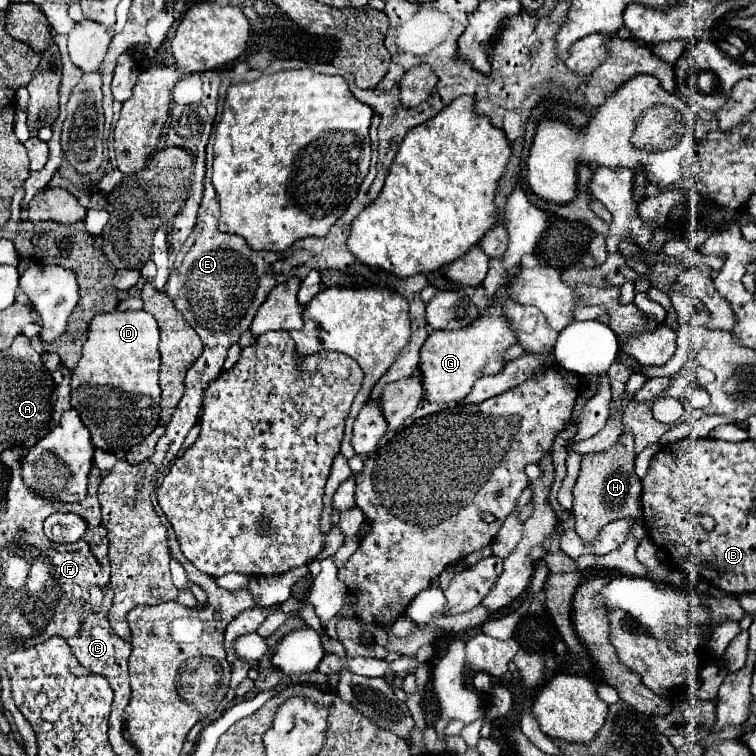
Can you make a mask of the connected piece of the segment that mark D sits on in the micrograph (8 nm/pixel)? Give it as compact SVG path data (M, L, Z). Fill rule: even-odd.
M107 312L97 314L87 330L83 356L77 364L77 376L83 382L107 388L105 420L87 426L95 448L113 452L123 458L137 442L141 442L159 420L159 328L151 314L139 312Z

